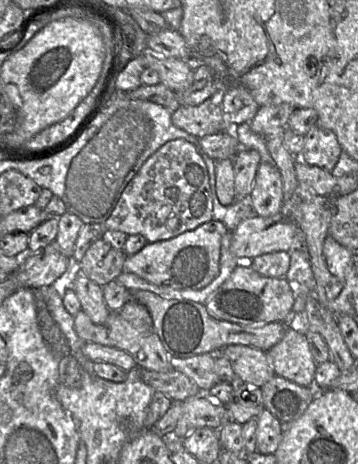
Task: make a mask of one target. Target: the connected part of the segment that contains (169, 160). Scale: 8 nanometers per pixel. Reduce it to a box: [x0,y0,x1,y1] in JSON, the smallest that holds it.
[104,139,213,243]

